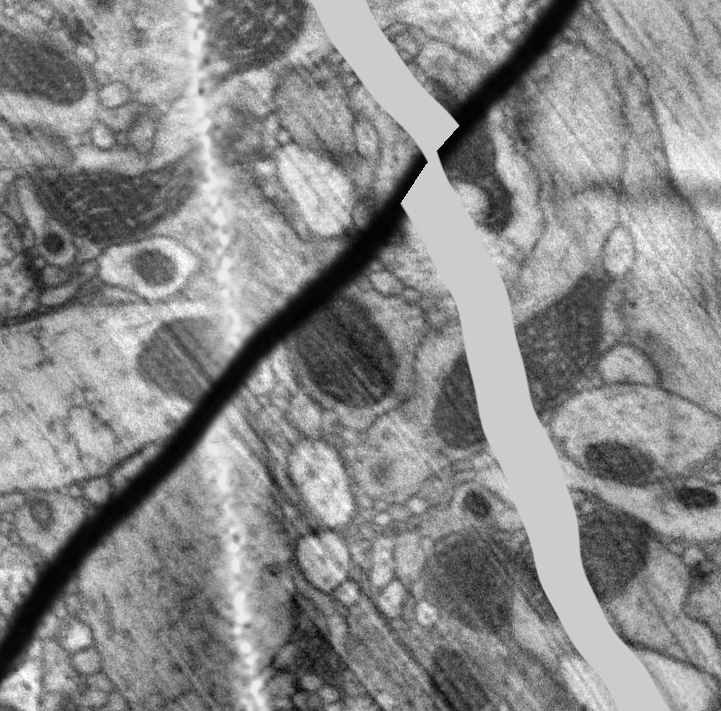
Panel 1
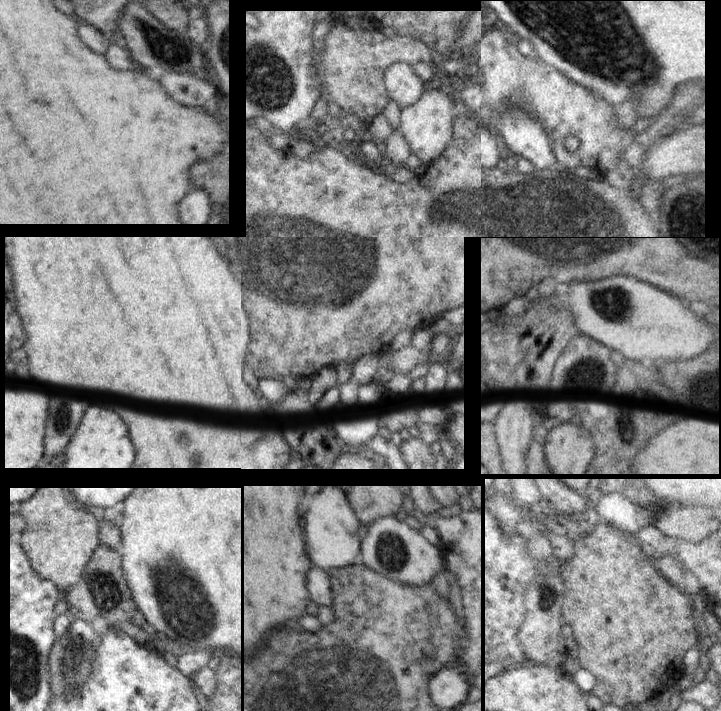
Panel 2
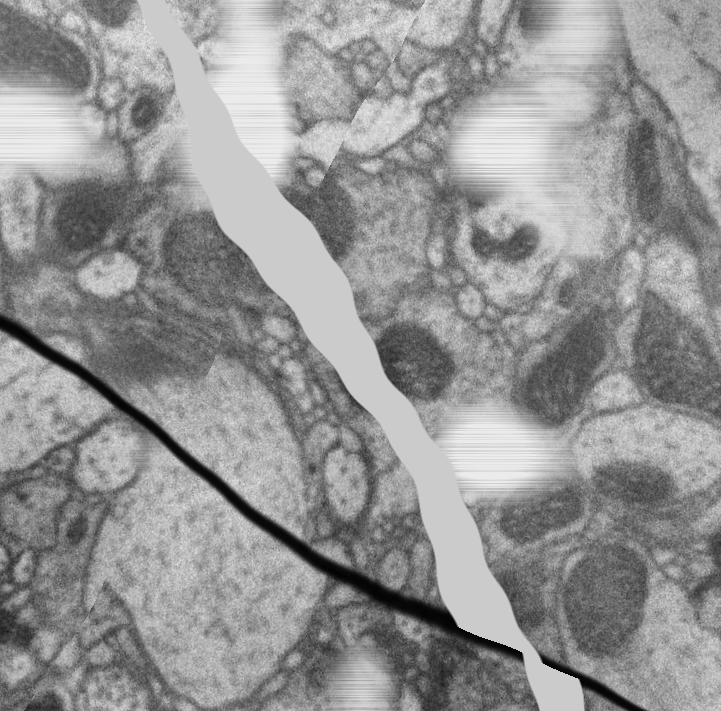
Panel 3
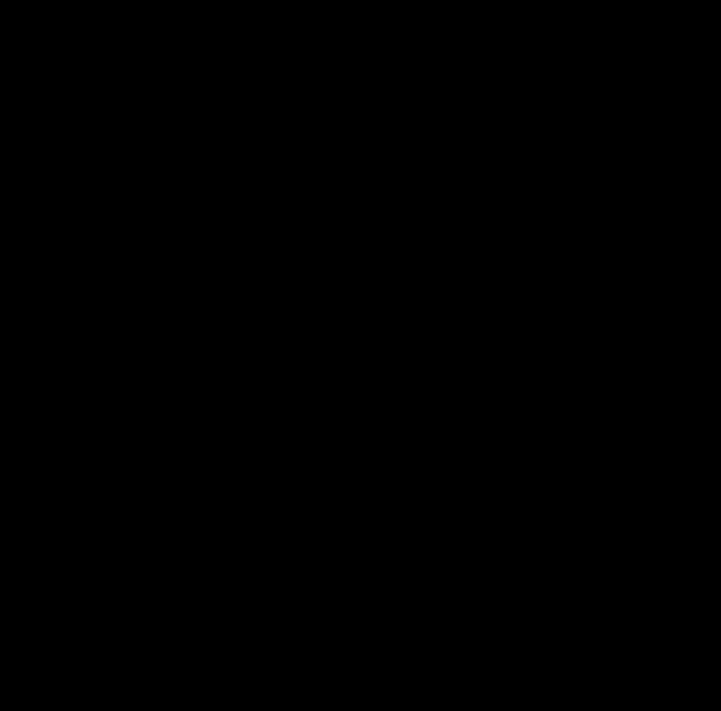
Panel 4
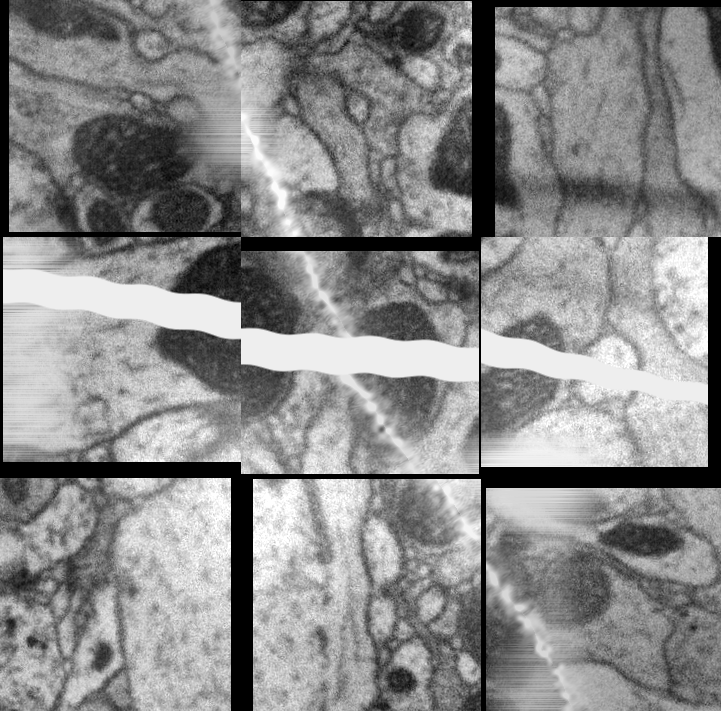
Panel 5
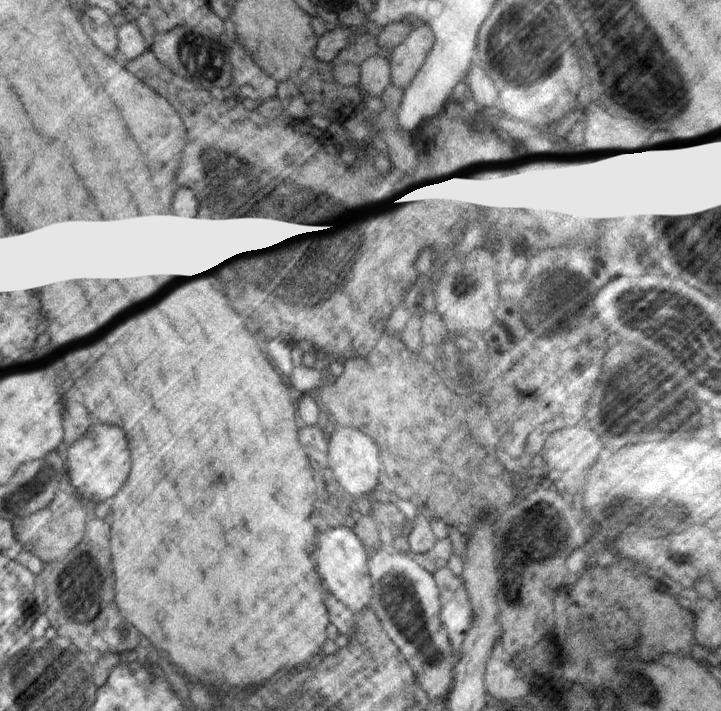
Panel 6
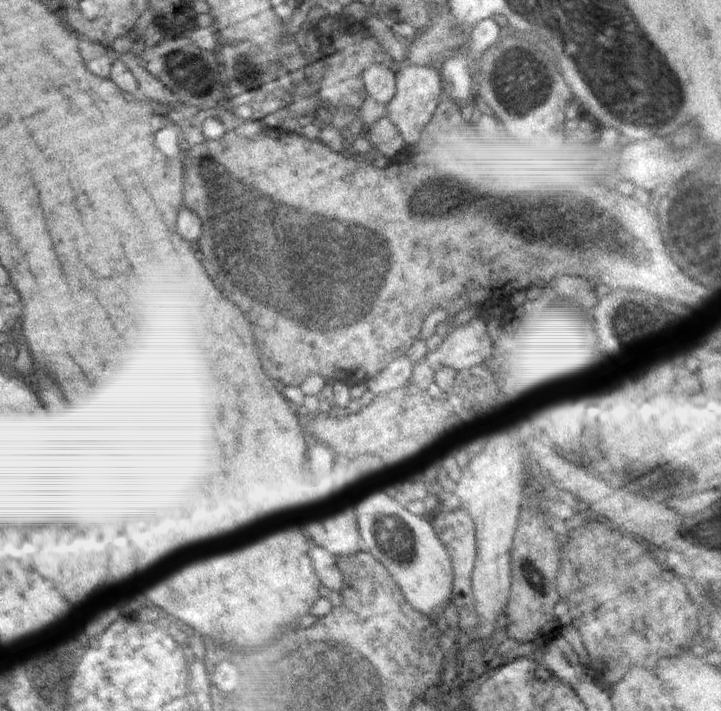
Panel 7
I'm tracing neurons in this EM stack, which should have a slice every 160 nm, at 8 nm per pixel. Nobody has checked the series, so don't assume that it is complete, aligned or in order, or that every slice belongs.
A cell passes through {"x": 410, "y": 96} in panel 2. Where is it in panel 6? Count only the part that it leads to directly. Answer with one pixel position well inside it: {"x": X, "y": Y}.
{"x": 376, "y": 76}

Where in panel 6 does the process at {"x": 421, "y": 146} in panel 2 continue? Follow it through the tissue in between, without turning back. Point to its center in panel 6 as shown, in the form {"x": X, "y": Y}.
{"x": 406, "y": 61}

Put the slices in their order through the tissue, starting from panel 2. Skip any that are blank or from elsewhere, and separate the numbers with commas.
2, 7, 6, 3, 1, 5

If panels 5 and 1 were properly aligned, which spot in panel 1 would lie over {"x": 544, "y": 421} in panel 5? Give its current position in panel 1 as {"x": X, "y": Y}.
{"x": 582, "y": 392}

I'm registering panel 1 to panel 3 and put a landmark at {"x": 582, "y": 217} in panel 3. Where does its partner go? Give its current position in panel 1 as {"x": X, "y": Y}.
{"x": 557, "y": 200}

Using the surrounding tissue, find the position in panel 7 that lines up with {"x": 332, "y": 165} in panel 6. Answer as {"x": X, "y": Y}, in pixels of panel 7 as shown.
{"x": 325, "y": 176}

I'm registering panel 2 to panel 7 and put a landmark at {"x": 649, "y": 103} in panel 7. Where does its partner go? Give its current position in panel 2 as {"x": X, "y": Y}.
{"x": 638, "y": 97}

